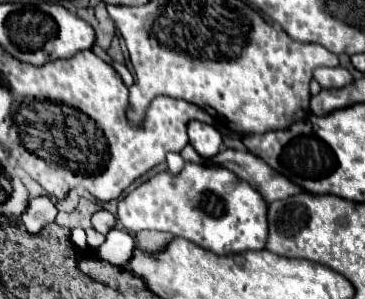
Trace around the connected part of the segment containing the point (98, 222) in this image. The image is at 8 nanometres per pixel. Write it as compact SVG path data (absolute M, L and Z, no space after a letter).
M100 209L100 211L96 211L96 213L92 215L92 227L94 227L96 231L100 231L102 235L106 235L114 225L116 225L116 217L114 217L112 213L104 211L104 209Z

